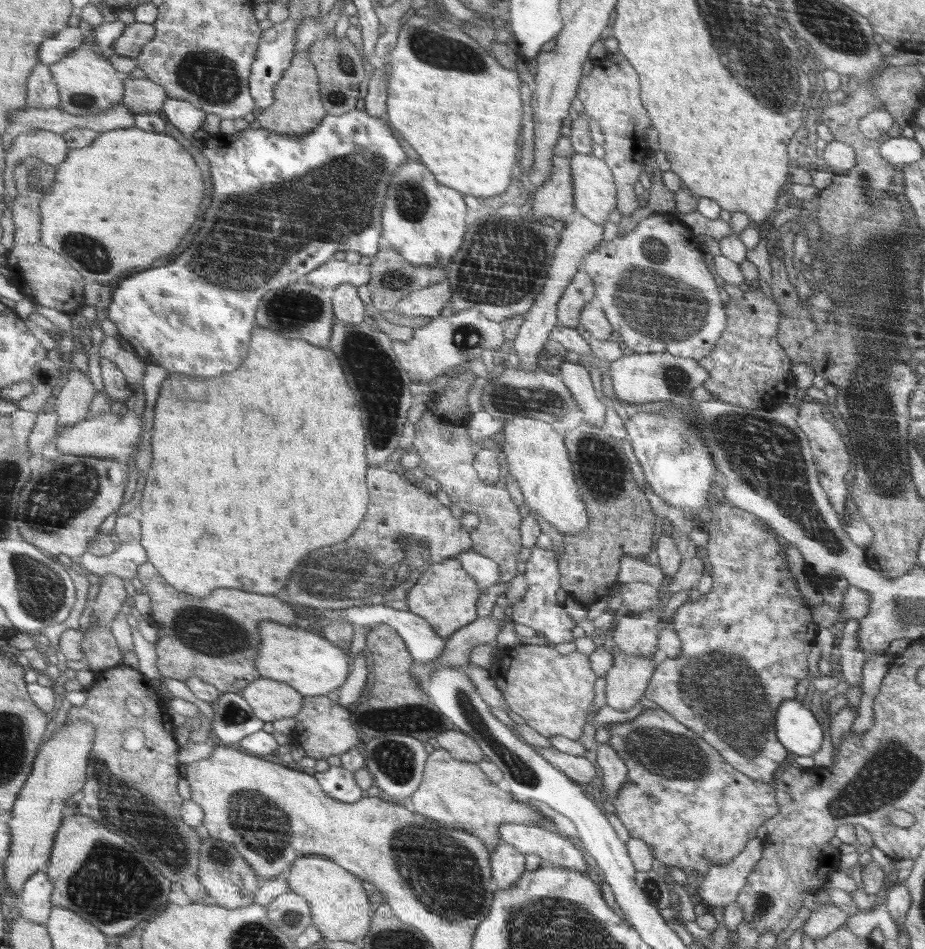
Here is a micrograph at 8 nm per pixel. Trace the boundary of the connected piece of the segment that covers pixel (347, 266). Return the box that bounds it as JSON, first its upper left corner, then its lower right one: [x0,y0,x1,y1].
[304,259,370,290]

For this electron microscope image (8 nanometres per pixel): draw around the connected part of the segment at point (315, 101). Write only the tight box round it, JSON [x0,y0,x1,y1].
[256,49,328,137]

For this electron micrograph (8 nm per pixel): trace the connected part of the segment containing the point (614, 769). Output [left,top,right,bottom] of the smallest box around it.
[594,743,627,799]

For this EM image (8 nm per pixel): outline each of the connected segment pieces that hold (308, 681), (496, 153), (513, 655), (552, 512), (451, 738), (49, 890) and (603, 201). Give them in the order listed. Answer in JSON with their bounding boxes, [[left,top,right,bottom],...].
[[253,621,348,697],[386,15,522,199],[488,645,596,740],[501,418,589,534],[435,728,485,763],[19,870,56,924],[573,154,616,223]]

